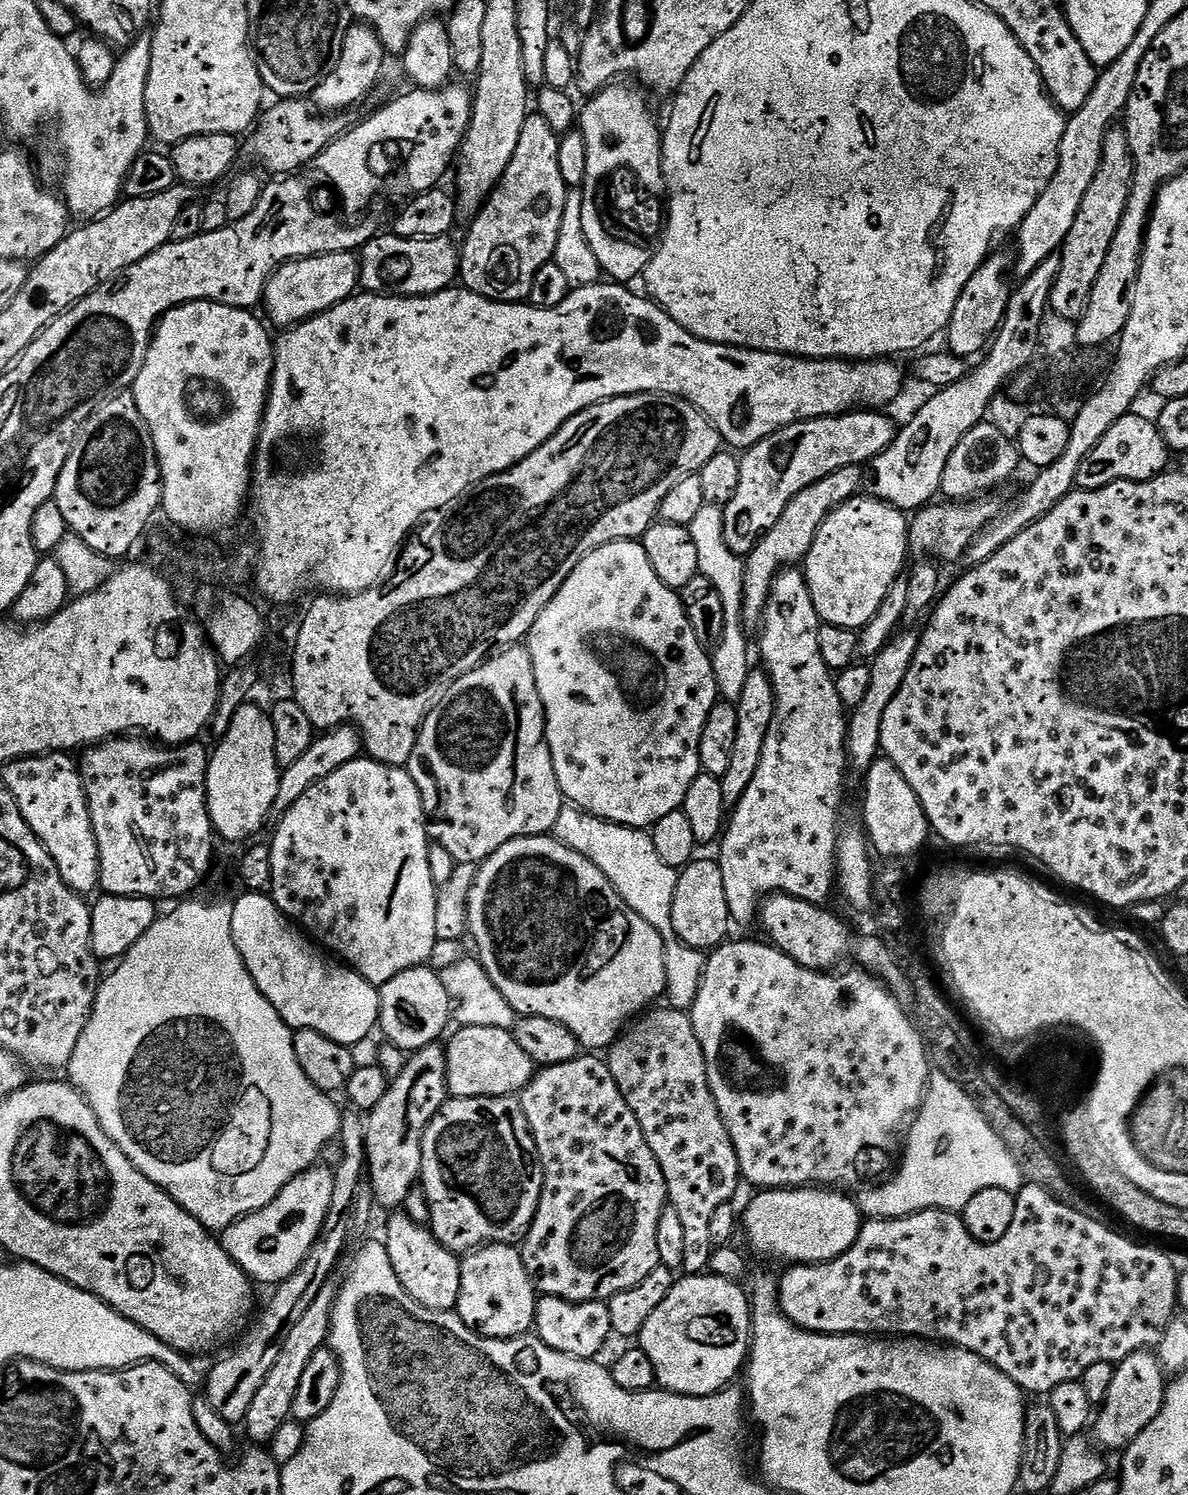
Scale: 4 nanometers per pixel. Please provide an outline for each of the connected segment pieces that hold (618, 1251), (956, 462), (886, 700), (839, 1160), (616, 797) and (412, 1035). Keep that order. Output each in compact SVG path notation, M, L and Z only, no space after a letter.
M581 1054L570 1062L560 1062L554 1066L543 1066L533 1075L532 1081L518 1093L522 1106L522 1114L526 1114L526 1122L532 1131L532 1137L538 1150L538 1158L542 1166L544 1181L542 1194L538 1202L538 1210L534 1214L534 1222L519 1245L520 1257L524 1263L526 1274L532 1279L540 1296L553 1296L569 1300L575 1304L608 1301L614 1294L622 1294L622 1290L630 1290L650 1274L650 1270L660 1267L658 1258L658 1218L662 1218L662 1210L668 1204L668 1184L664 1180L662 1170L658 1166L658 1158L650 1150L646 1138L642 1134L642 1126L630 1110L626 1098L622 1098L622 1090L618 1090L618 1082L614 1082L614 1074L610 1074L607 1063L596 1054Z
M987 422L979 424L954 446L954 454L950 454L950 462L946 462L946 470L942 472L940 492L952 502L975 502L1002 487L1021 464L1019 447L1012 438Z
M904 631L894 636L893 640L870 661L870 687L866 689L861 704L851 709L848 716L848 766L853 773L868 772L870 766L881 755L882 714L886 714L886 706L894 702L894 694L902 690L902 682L906 682L906 672L910 670L910 664L914 662L914 656L920 646L920 637L915 631Z
M734 940L721 944L707 957L700 979L700 989L692 1003L690 1015L694 1034L698 1034L698 1042L702 1042L702 1054L706 1058L706 1074L712 1097L718 1106L718 1114L730 1134L730 1142L734 1142L734 1150L738 1154L741 1177L747 1183L749 1180L756 1190L844 1186L840 1184L867 1185L869 1182L887 1177L897 1167L902 1155L902 1129L906 1121L920 1111L924 1092L928 1088L929 1049L926 1047L921 1029L916 1029L912 1025L912 1020L904 1013L903 1006L892 997L895 995L870 972L815 972L794 962L794 958L790 958L785 952L779 952L771 943L755 944L752 940Z
M619 540L586 554L586 558L582 558L582 562L574 566L570 578L562 582L558 594L554 594L546 610L538 614L534 626L528 631L526 647L534 662L534 678L544 707L544 736L548 739L554 774L558 778L558 786L565 801L571 807L581 808L591 816L641 830L651 829L652 825L666 818L666 814L681 811L686 790L690 790L690 782L702 775L702 730L706 730L706 718L710 718L710 710L718 703L718 693L709 649L704 648L694 635L694 626L690 626L688 611L684 609L677 589L667 588L658 574L654 574L654 566L650 566L650 558L646 558L643 543L640 540Z
M428 966L411 968L390 982L379 985L380 1022L379 1031L384 1031L383 1039L387 1043L403 1048L409 1054L415 1054L427 1044L435 1044L441 1039L444 1027L450 1024L452 1015L451 1000L440 981L440 972Z

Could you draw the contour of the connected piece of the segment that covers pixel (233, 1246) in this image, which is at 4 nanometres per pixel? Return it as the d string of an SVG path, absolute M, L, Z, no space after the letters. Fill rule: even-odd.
M320 1167L299 1172L262 1210L235 1220L223 1229L226 1254L230 1254L234 1263L253 1281L261 1280L269 1286L281 1284L302 1266L310 1246L314 1246L328 1213L330 1194L334 1194L333 1169Z

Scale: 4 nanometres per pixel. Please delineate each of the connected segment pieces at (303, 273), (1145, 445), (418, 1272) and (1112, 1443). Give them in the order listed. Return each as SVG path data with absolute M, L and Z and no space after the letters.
M356 252L308 256L305 260L291 260L273 274L264 291L262 308L280 330L287 330L357 295L359 288L360 261Z
M1136 415L1118 418L1118 422L1114 422L1114 426L1110 426L1110 430L1106 430L1106 435L1098 441L1098 446L1086 454L1082 466L1078 466L1077 489L1089 492L1123 480L1146 482L1169 471L1170 450L1162 438L1159 423L1155 419L1147 420L1144 416Z
M392 1214L388 1220L386 1247L390 1254L390 1266L402 1282L402 1290L414 1298L426 1310L450 1312L455 1309L460 1289L460 1261L457 1253L442 1246L427 1227L420 1227L405 1214Z
M1152 1350L1135 1352L1116 1365L1114 1382L1110 1382L1110 1394L1106 1394L1094 1420L1095 1443L1101 1449L1127 1448L1134 1442L1134 1438L1138 1438L1138 1434L1142 1434L1142 1430L1146 1430L1146 1426L1150 1426L1150 1422L1154 1422L1154 1418L1158 1418L1164 1405L1166 1379L1164 1380L1164 1368L1156 1354Z

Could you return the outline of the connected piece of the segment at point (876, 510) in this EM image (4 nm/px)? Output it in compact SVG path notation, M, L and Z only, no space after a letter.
M861 494L847 500L838 510L822 522L818 534L814 538L814 546L810 546L808 555L802 561L802 571L810 598L814 602L816 612L825 624L842 626L859 630L865 628L878 614L878 606L882 606L882 598L890 594L890 590L901 579L900 571L904 563L910 560L908 550L909 517L893 504L883 504L871 494Z

